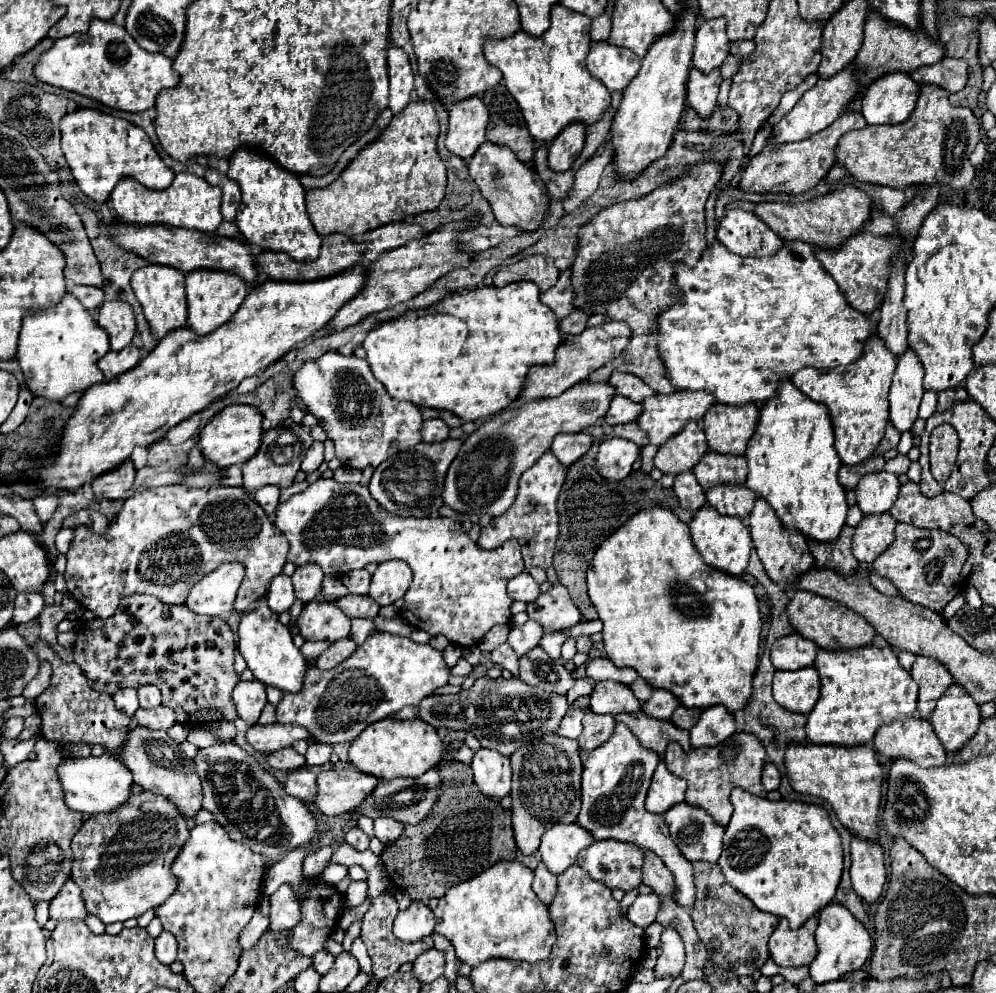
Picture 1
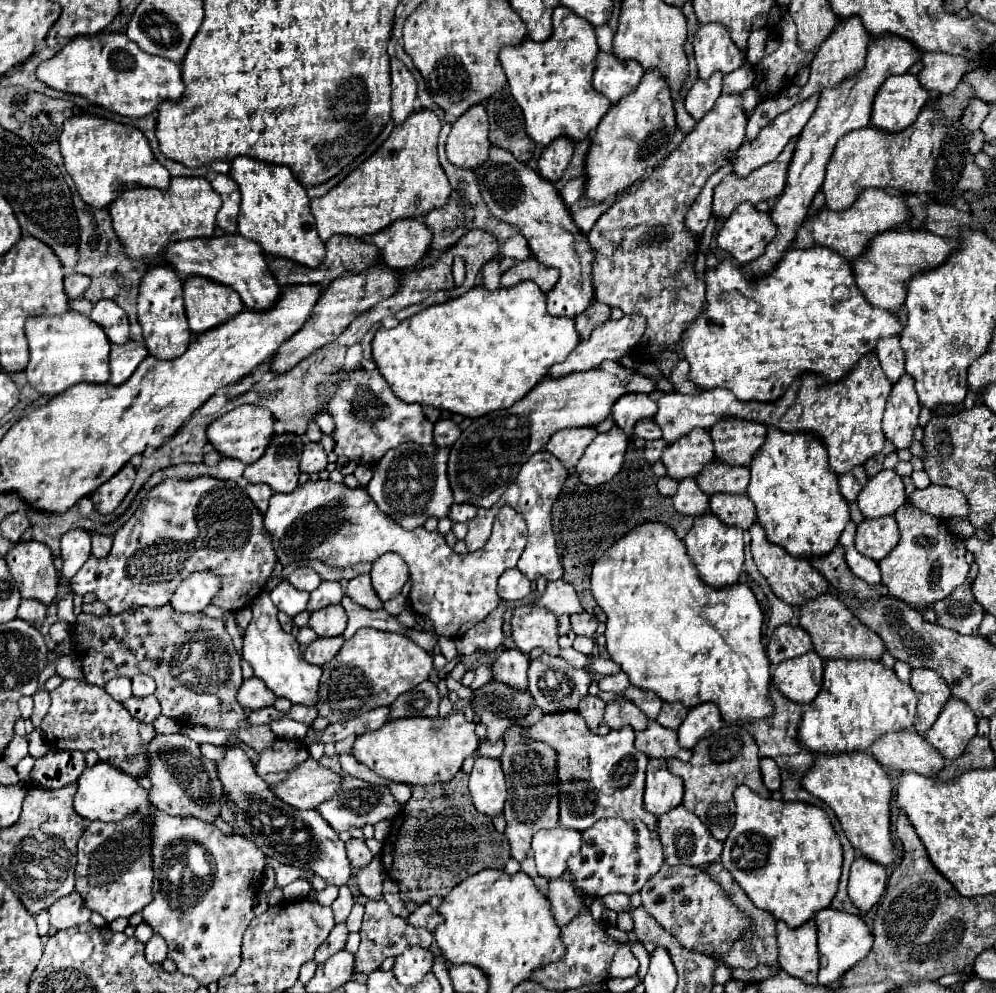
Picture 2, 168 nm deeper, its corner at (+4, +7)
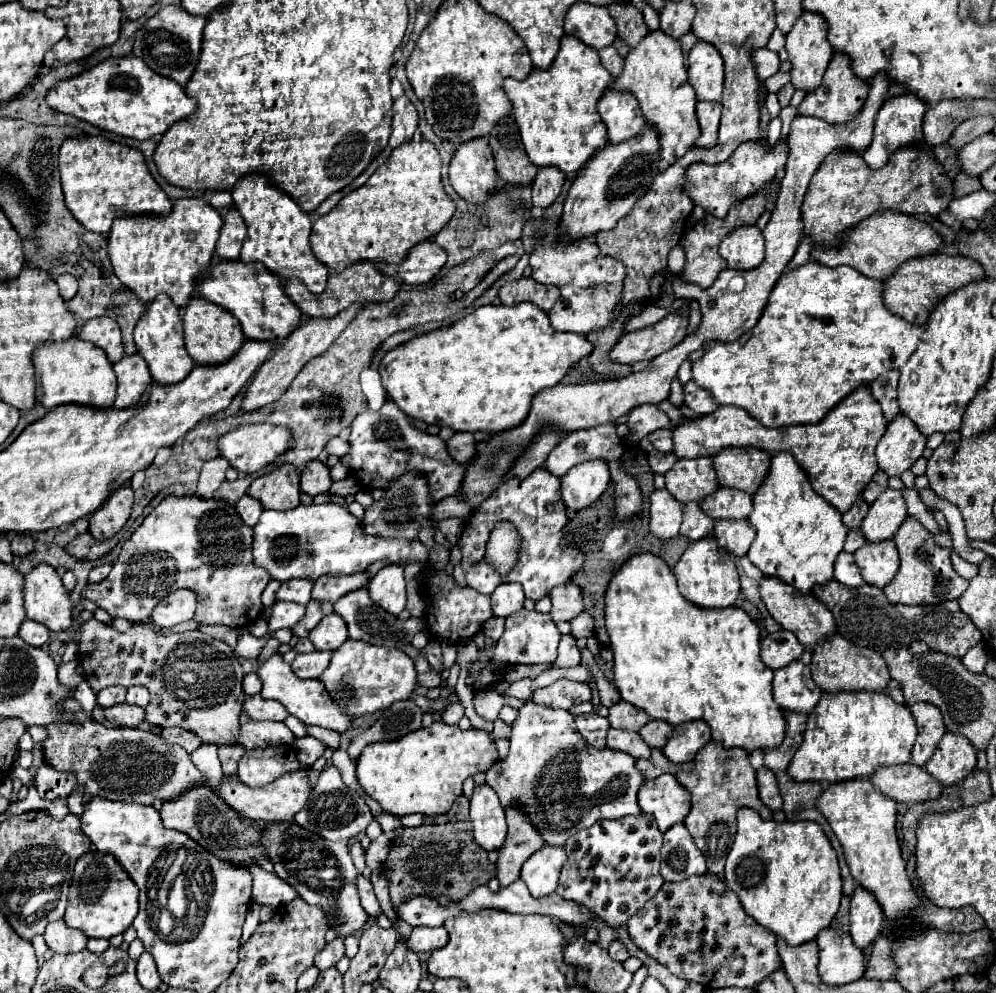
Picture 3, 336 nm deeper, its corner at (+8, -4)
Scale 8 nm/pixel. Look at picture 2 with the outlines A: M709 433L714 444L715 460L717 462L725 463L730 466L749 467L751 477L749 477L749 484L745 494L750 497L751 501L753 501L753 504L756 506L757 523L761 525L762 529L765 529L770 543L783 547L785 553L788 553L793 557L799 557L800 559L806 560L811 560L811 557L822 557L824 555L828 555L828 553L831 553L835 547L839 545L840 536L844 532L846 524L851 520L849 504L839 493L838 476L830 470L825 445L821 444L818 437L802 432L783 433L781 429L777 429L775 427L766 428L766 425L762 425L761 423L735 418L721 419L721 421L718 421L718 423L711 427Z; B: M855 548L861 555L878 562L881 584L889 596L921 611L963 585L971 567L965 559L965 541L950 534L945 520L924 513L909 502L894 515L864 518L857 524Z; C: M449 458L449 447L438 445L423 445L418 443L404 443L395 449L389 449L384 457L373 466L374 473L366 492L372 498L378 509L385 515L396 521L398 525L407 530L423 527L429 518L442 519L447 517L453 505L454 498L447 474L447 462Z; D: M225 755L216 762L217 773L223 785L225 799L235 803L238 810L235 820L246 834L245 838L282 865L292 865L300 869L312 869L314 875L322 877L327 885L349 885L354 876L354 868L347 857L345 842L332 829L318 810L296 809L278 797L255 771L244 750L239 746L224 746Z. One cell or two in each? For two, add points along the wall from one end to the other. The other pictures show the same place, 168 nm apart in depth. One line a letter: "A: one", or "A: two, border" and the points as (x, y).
A: two, border (768, 428), (763, 443), (751, 459), (749, 466)
B: two, border (893, 515), (899, 530), (899, 538), (894, 548), (878, 562)
C: one
D: one

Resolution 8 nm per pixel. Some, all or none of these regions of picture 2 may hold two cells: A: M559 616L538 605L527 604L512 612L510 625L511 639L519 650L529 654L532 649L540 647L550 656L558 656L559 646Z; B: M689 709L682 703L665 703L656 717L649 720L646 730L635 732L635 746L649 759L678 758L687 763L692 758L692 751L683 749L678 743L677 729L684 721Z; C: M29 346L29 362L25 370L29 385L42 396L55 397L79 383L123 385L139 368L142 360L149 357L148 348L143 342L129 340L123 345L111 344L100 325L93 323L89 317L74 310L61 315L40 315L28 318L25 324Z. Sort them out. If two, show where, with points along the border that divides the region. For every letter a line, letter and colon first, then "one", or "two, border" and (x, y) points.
A: one
B: two, border (654, 720), (664, 727), (676, 731)
C: two, border (111, 344), (108, 354), (109, 381)

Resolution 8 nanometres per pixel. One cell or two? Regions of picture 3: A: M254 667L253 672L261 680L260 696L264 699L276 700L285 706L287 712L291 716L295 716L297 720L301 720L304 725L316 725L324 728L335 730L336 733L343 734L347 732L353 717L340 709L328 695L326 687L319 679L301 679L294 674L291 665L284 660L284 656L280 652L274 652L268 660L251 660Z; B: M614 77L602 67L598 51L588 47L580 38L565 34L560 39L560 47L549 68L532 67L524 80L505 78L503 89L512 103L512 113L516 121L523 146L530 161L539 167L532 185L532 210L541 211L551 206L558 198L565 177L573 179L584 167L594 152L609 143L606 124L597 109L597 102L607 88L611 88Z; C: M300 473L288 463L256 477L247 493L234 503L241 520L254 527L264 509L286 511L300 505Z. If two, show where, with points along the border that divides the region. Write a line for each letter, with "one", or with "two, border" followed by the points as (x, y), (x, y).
A: one
B: two, border (539, 167), (556, 165), (565, 176)
C: two, border (247, 492), (256, 499), (265, 508)

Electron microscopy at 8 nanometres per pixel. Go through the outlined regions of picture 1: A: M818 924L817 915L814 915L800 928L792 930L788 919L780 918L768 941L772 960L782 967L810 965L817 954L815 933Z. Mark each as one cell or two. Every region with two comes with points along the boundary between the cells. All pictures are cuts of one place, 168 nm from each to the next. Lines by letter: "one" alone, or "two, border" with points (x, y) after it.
A: one

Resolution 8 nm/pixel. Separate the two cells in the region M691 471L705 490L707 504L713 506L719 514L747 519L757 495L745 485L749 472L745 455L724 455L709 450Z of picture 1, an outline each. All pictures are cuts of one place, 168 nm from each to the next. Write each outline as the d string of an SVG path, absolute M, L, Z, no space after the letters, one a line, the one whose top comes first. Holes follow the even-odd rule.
M709 450L691 471L706 491L716 485L745 483L749 469L745 455L724 455Z
M745 483L716 485L705 491L707 504L719 514L737 516L742 519L752 512L757 495Z

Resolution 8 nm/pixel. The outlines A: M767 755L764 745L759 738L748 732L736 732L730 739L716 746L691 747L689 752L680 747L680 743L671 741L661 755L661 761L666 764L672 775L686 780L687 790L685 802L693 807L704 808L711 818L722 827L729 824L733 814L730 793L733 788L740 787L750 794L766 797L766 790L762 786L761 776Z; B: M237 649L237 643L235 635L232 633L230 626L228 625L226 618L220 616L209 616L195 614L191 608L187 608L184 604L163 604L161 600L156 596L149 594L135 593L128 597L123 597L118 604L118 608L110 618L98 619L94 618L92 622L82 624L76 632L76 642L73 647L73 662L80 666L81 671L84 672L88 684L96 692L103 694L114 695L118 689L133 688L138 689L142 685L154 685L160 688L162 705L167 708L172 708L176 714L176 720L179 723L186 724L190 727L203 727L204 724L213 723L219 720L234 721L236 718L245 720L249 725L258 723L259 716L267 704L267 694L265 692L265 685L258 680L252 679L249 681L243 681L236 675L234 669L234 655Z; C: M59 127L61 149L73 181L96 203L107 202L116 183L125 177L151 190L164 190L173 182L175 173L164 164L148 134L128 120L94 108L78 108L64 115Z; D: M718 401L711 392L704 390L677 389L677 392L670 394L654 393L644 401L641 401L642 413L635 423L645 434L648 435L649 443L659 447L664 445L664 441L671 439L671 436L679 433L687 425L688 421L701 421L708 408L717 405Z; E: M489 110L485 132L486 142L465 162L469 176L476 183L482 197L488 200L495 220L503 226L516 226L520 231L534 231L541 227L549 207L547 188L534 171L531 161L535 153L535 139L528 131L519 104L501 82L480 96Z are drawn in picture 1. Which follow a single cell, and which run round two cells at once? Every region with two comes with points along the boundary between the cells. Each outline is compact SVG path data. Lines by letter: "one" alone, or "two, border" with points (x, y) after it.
A: one
B: two, border (240, 678), (231, 691), (231, 698), (238, 717)
C: one
D: one
E: two, border (486, 141), (507, 146), (520, 160), (530, 164)

